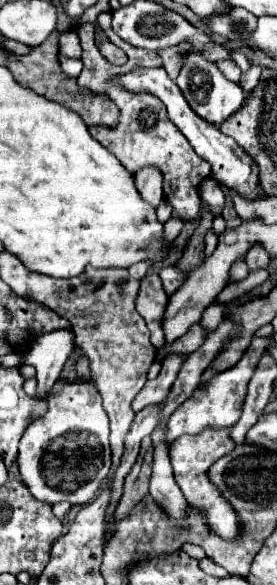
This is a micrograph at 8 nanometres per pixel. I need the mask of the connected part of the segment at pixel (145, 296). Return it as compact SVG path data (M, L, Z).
M157 274L144 277L140 283L142 285L140 285L140 295L136 299L136 309L144 317L148 329L152 333L152 345L160 349L166 343L160 321L162 321L162 315L164 315L164 309L168 303L168 295Z

